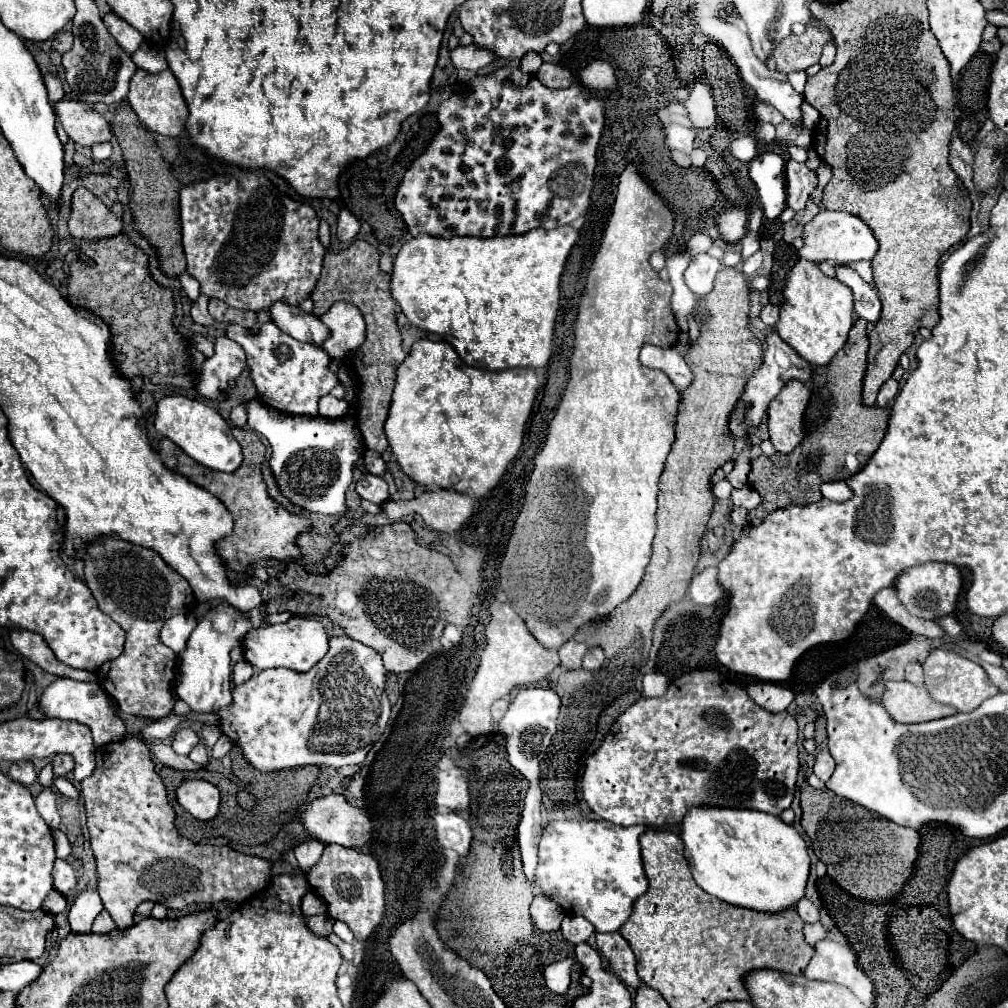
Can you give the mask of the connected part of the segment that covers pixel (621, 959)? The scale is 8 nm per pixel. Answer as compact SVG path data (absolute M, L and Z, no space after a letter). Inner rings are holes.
M597 933L597 947L609 959L613 973L629 987L639 987L641 979L635 971L635 955L621 933Z

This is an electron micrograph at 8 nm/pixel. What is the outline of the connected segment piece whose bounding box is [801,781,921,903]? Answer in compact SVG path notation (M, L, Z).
M807 781L801 785L801 809L801 827L811 837L815 855L827 865L827 875L837 885L857 899L875 903L899 895L909 869L917 859L921 837L915 829L895 825L883 817L859 817L857 803L835 795L829 789L817 791Z

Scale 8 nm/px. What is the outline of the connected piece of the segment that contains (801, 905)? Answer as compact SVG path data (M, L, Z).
M807 897L799 899L795 907L797 907L799 917L801 917L805 923L815 923L815 921L819 921L819 911L817 911L817 907L815 907Z

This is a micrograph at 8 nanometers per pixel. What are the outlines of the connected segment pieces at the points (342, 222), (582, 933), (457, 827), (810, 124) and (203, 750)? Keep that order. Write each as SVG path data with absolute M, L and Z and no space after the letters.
M341 209L339 213L339 223L337 223L337 239L341 243L351 241L359 231L359 221L353 213L349 213L347 209Z
M565 915L563 923L561 923L561 933L569 943L579 945L579 943L585 943L589 939L589 935L593 933L593 925L583 917Z
M445 813L445 815L435 815L435 831L437 831L437 843L447 849L455 849L459 855L469 853L471 845L471 827L467 819L463 819L457 813Z
M803 101L801 111L803 111L803 125L807 129L815 129L815 125L819 123L819 111L811 103L807 103L807 101Z
M199 743L199 745L189 753L189 759L195 761L195 763L199 763L199 765L207 763L207 761L209 761L209 751L207 751L207 747L205 747L203 743Z

